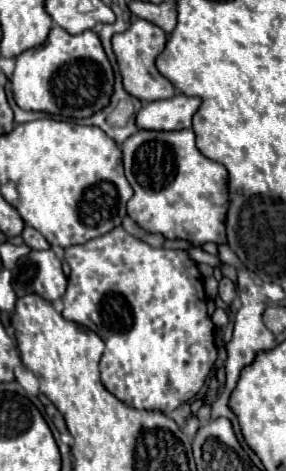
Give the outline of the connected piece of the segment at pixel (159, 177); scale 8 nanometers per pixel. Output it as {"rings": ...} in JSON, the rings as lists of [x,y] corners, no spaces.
{"rings":[[[138,130],[122,144],[122,152],[126,178],[134,188],[134,196],[128,202],[128,216],[138,226],[164,234],[168,240],[184,238],[194,244],[226,244],[228,172],[196,148],[192,130]]]}

